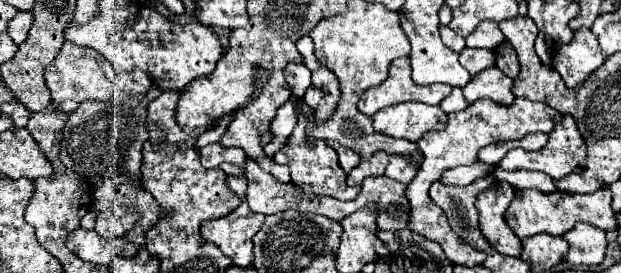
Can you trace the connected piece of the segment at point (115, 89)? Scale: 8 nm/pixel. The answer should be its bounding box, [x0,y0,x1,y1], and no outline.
[45,41,151,113]

